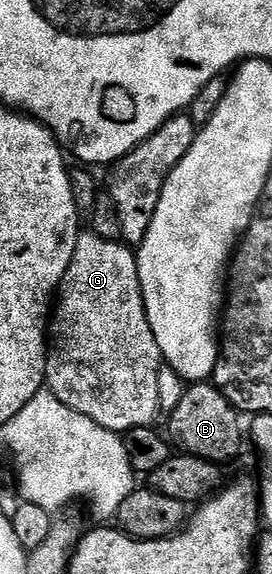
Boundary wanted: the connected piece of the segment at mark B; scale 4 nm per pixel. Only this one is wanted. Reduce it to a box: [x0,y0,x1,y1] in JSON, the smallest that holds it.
[168,381,241,465]

